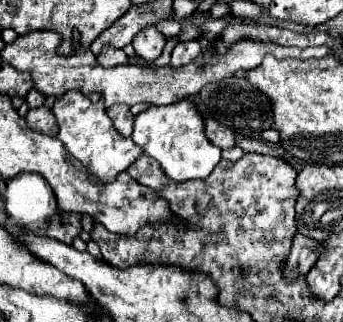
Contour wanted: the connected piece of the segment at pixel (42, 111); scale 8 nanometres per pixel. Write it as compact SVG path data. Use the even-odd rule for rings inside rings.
M46 105L36 107L36 109L30 109L28 115L26 115L26 121L28 121L28 125L34 131L46 133L50 137L56 137L58 135L58 131L56 131L56 117L52 115L52 109L46 107Z

